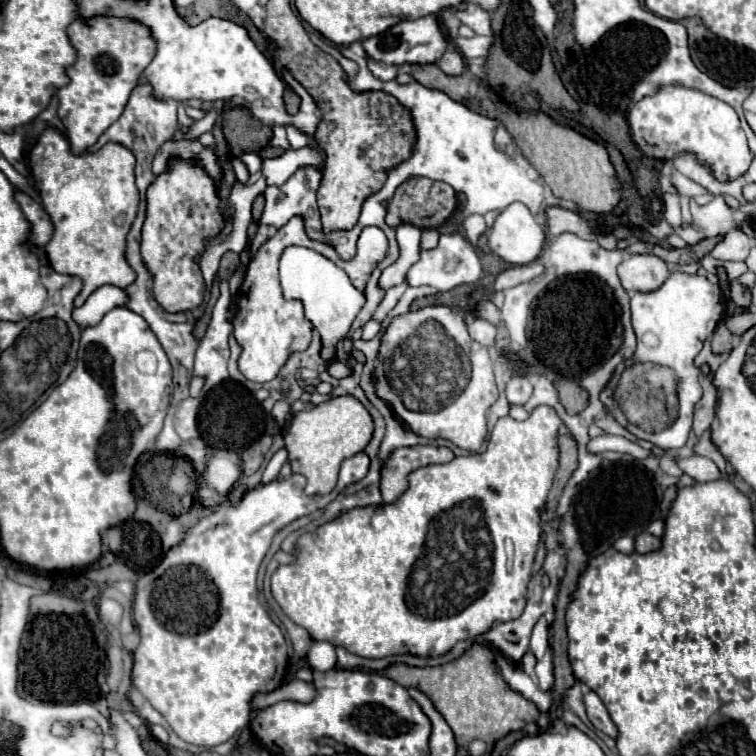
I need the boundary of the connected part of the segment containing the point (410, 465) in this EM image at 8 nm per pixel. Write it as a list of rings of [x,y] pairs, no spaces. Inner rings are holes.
[[[404,447],[396,449],[382,469],[382,499],[384,503],[396,503],[408,489],[408,475],[418,467],[432,463],[450,463],[454,453],[448,447]]]

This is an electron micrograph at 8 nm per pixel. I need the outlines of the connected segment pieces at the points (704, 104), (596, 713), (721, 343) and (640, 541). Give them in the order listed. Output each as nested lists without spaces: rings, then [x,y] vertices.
[[[664,85],[654,95],[636,101],[628,113],[628,123],[636,145],[654,159],[674,159],[680,151],[692,151],[706,163],[720,181],[734,179],[748,171],[752,153],[740,127],[736,111],[712,95],[684,85]]]
[[[588,691],[588,693],[584,695],[584,703],[586,703],[586,713],[588,713],[590,723],[592,723],[598,731],[602,731],[602,733],[606,733],[608,737],[616,739],[616,737],[618,737],[618,729],[616,729],[614,721],[610,719],[610,713],[608,713],[608,709],[604,707],[604,703],[600,701],[600,697],[598,697],[594,691]]]
[[[724,321],[716,327],[716,331],[712,333],[710,341],[712,341],[712,351],[714,353],[724,353],[724,351],[732,349],[732,333],[724,325]]]
[[[640,533],[636,537],[636,551],[638,553],[648,553],[648,551],[654,551],[660,547],[660,539],[650,535],[650,533]]]

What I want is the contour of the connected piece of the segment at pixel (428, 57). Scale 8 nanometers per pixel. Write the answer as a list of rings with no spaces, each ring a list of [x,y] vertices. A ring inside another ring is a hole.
[[[426,15],[426,17],[420,17],[420,19],[404,19],[404,21],[396,23],[394,27],[384,31],[382,35],[376,35],[376,37],[370,37],[370,39],[362,41],[362,47],[366,49],[366,53],[372,59],[382,61],[386,65],[436,63],[448,47],[448,37],[440,27],[438,17],[436,15]]]

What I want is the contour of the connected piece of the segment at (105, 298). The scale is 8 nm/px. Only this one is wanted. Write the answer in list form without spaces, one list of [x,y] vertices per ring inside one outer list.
[[[102,285],[98,291],[94,291],[88,301],[82,307],[74,309],[74,321],[84,329],[88,325],[98,323],[106,311],[114,309],[116,305],[124,305],[128,303],[128,293],[116,285]]]

